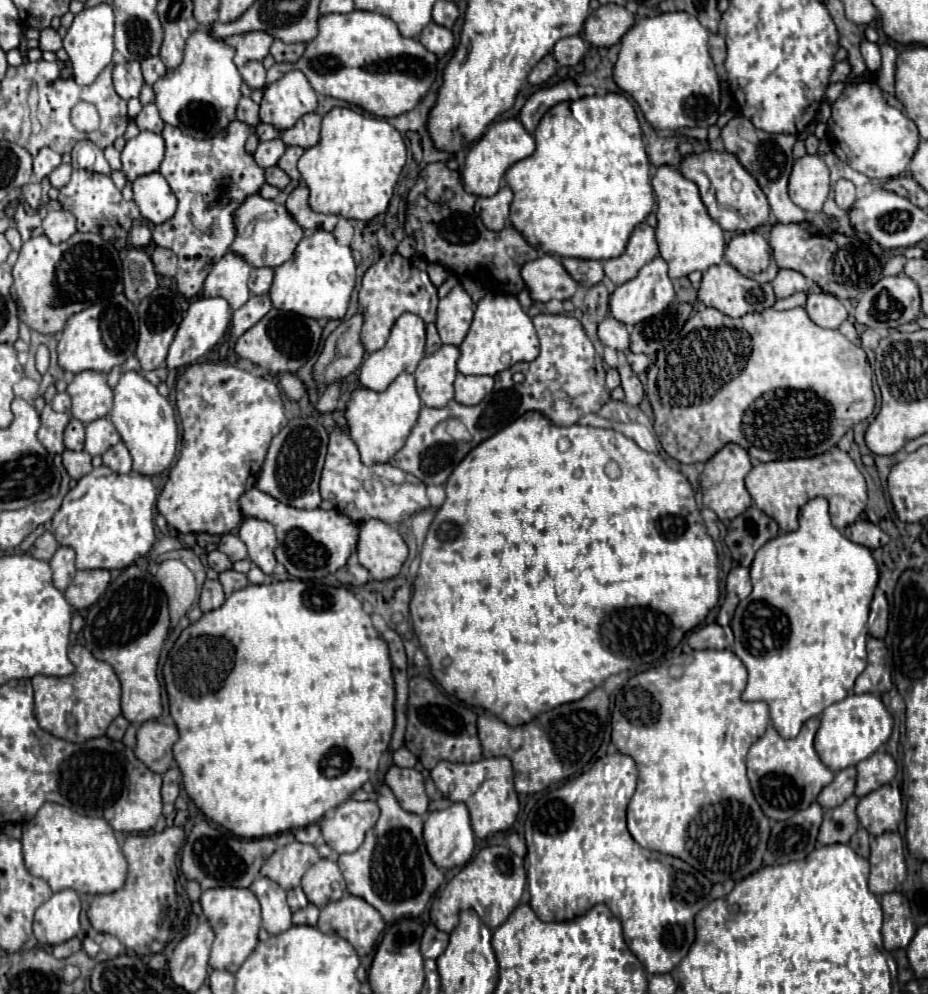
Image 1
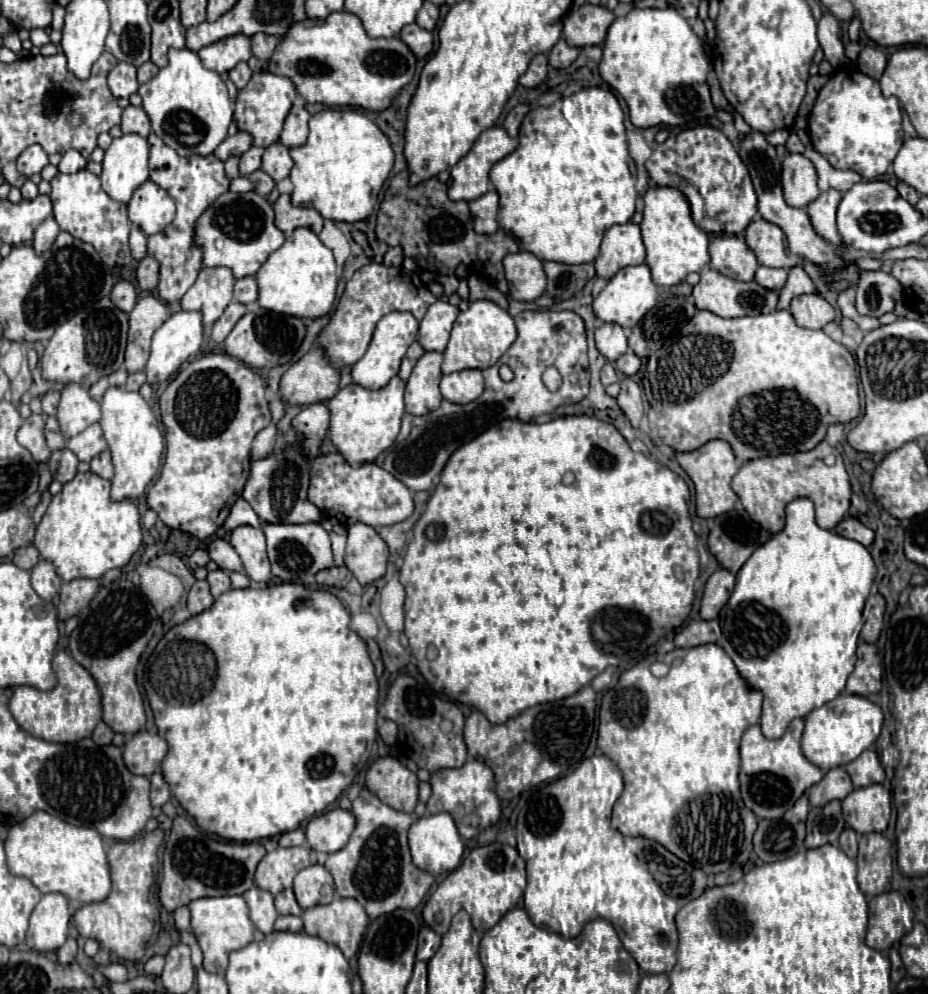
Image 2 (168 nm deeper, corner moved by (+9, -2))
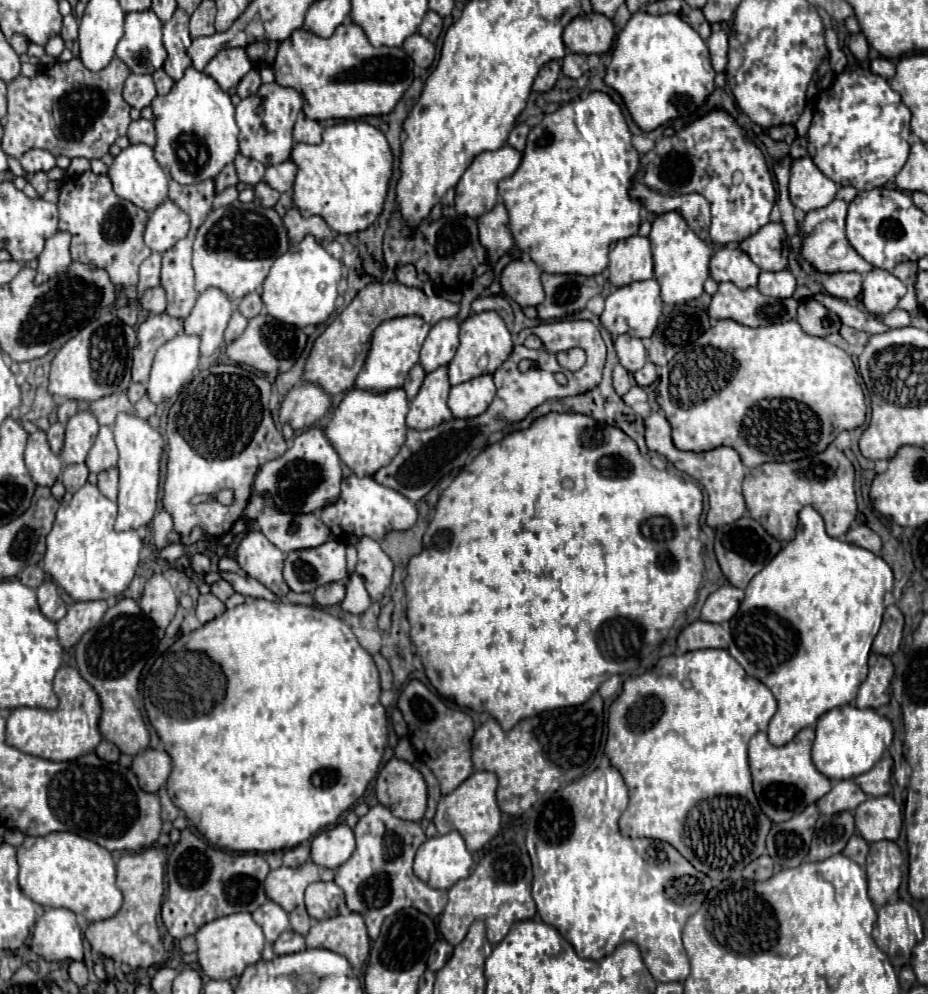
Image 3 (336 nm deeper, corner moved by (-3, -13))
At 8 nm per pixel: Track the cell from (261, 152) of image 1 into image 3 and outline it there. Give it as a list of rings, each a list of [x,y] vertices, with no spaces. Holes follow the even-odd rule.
[[[242,155],[236,157],[236,171],[238,171],[238,179],[250,185],[256,185],[258,181],[262,181],[264,177],[264,165],[258,163],[256,159],[244,159]]]

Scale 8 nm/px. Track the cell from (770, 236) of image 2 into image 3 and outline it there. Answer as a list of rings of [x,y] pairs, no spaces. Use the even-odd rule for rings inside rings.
[[[782,223],[764,225],[760,231],[756,231],[756,235],[744,239],[740,249],[748,253],[762,271],[782,271],[788,265],[786,231]]]

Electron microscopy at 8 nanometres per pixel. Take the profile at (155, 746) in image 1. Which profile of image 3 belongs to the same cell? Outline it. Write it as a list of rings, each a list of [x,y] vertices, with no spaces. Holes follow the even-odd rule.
[[[146,749],[134,757],[130,769],[138,777],[138,783],[144,787],[144,791],[156,793],[166,783],[172,763],[166,751]]]

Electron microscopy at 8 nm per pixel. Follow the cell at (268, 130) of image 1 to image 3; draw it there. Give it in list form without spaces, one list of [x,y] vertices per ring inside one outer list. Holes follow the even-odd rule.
[[[230,163],[226,165],[220,175],[214,179],[214,187],[216,187],[216,193],[222,193],[226,187],[232,187],[238,183],[238,177],[236,177],[236,167]]]

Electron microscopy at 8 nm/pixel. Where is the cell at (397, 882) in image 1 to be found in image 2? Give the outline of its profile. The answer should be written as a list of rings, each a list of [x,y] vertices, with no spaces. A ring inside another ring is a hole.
[[[364,788],[352,802],[352,812],[358,824],[348,844],[330,854],[324,864],[334,878],[336,892],[344,898],[356,898],[370,920],[394,912],[396,908],[414,910],[426,898],[434,884],[434,876],[412,864],[408,848],[408,828],[414,822],[412,816],[388,808],[368,788]]]

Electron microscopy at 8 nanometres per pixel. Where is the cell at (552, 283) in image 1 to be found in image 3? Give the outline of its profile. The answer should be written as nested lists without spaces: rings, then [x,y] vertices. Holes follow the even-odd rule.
[[[516,259],[508,263],[500,273],[500,285],[502,293],[514,299],[520,307],[538,305],[544,301],[540,271],[532,261]]]

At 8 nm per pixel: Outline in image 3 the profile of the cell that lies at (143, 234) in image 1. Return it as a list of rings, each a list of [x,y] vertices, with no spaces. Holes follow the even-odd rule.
[[[152,253],[144,263],[140,265],[140,281],[138,281],[138,293],[142,295],[144,291],[158,287],[160,285],[160,263],[162,257],[160,253]]]

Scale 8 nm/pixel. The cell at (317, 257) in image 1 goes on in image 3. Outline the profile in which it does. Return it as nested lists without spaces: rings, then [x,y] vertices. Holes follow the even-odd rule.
[[[306,235],[300,243],[292,245],[284,255],[280,255],[280,259],[276,259],[276,263],[272,265],[262,285],[264,307],[274,319],[280,319],[288,325],[306,327],[324,323],[334,311],[334,303],[338,297],[336,287],[340,277],[342,263],[326,253],[326,249],[316,243],[312,235]]]

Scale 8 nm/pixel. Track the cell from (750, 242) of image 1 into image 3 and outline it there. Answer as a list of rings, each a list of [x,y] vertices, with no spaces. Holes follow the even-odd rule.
[[[726,245],[726,247],[720,247],[712,255],[710,275],[718,283],[732,281],[736,287],[748,289],[748,287],[756,287],[760,269],[752,263],[752,259],[738,245]]]

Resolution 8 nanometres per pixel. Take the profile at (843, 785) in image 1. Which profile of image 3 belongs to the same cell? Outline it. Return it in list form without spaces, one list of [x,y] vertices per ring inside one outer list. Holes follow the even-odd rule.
[[[836,781],[828,795],[816,801],[820,813],[824,815],[836,815],[840,811],[854,811],[862,801],[866,799],[866,793],[852,781]]]

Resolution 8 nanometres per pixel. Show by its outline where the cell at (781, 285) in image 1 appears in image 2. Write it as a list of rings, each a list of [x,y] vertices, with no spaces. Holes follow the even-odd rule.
[[[758,266],[754,280],[756,280],[760,286],[764,286],[764,288],[768,288],[768,290],[772,290],[772,292],[780,292],[780,290],[784,288],[786,280],[788,280],[788,272],[782,270],[782,268]]]

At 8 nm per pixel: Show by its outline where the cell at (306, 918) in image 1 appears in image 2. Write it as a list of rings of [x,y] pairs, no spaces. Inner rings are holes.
[[[278,916],[274,928],[276,930],[288,930],[288,932],[302,932],[304,924],[302,924],[300,916]]]

